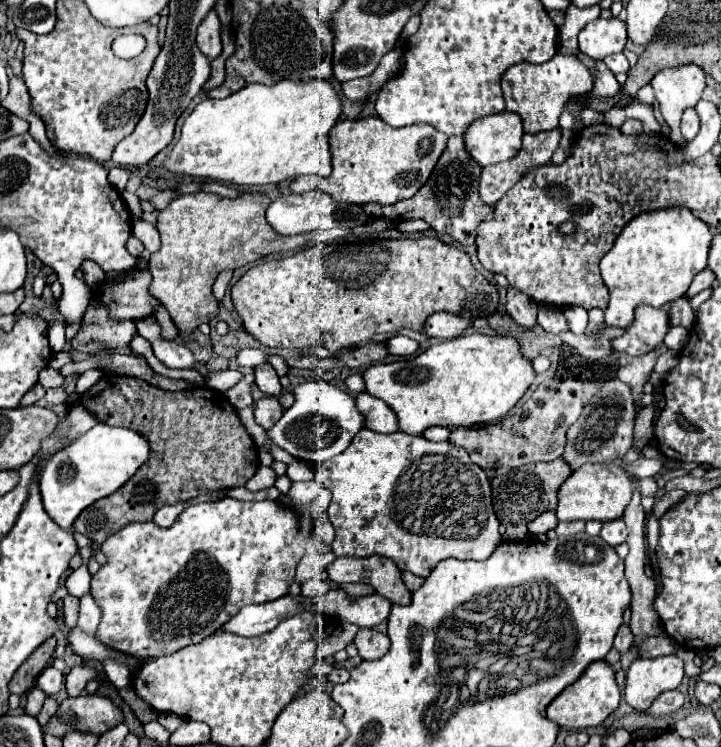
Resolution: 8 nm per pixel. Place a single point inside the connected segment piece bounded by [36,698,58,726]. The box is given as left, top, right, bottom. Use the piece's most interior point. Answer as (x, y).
(50, 705)

